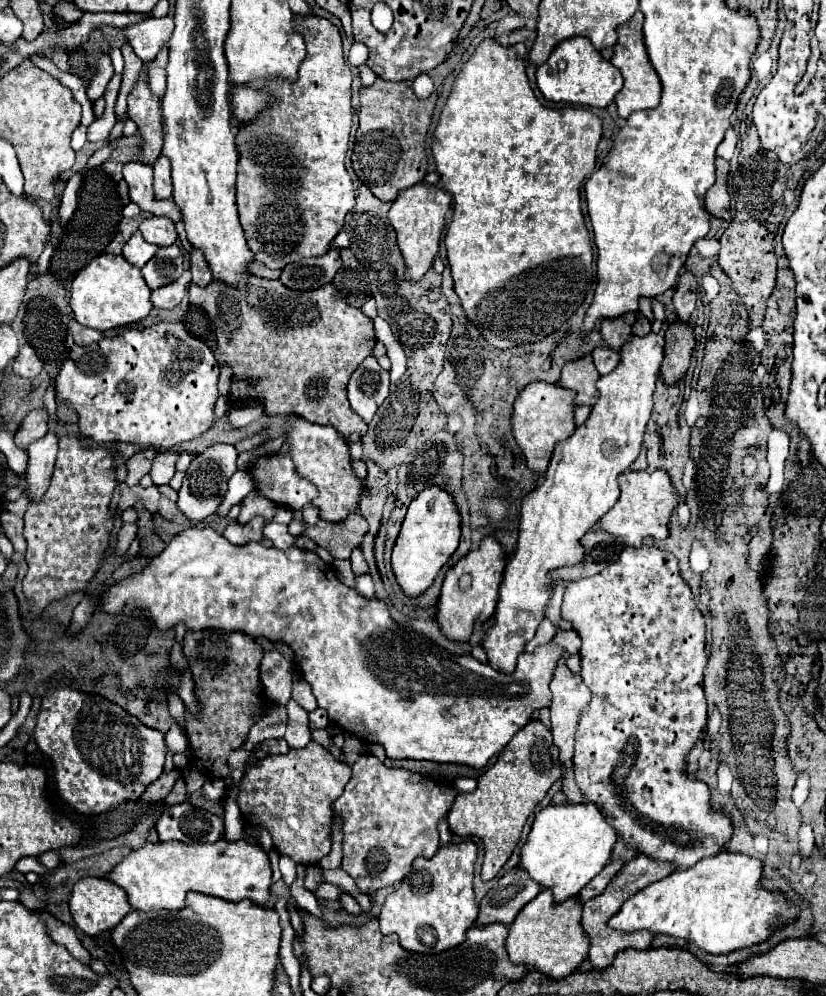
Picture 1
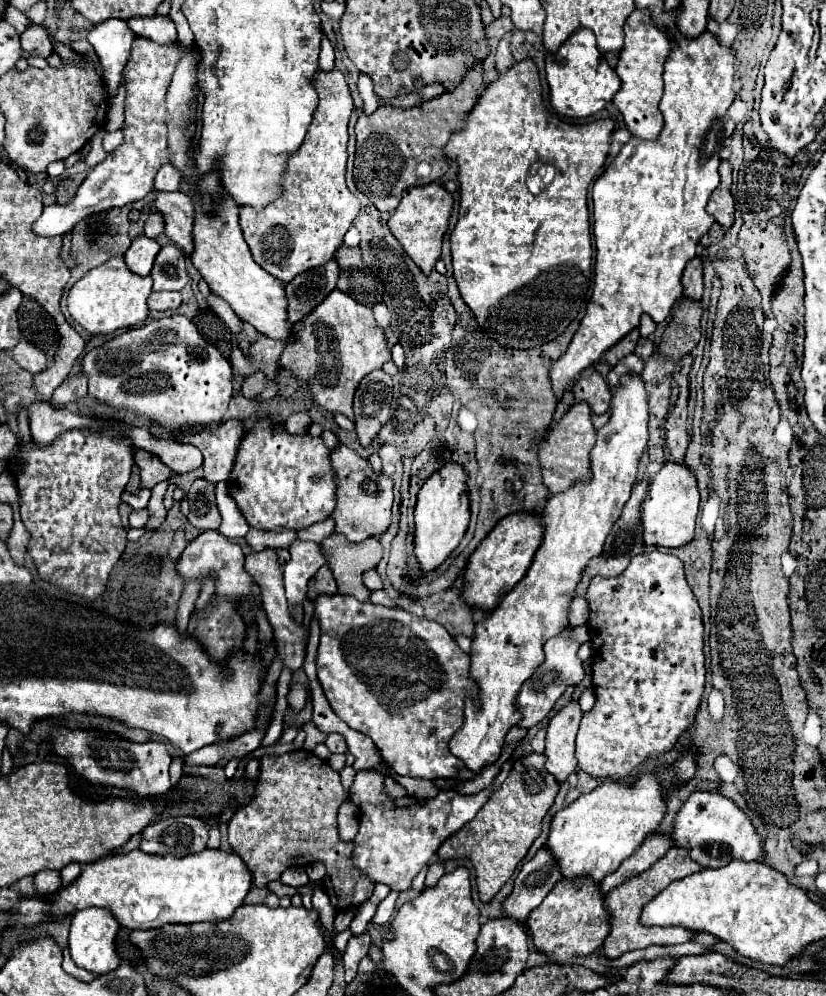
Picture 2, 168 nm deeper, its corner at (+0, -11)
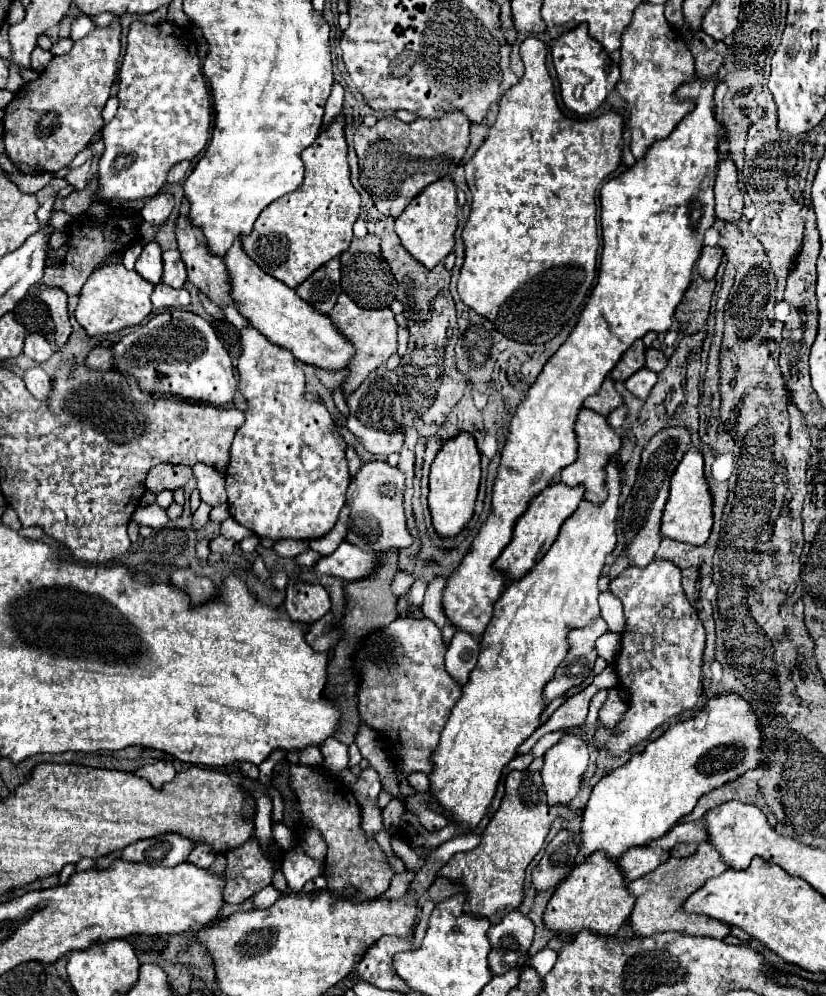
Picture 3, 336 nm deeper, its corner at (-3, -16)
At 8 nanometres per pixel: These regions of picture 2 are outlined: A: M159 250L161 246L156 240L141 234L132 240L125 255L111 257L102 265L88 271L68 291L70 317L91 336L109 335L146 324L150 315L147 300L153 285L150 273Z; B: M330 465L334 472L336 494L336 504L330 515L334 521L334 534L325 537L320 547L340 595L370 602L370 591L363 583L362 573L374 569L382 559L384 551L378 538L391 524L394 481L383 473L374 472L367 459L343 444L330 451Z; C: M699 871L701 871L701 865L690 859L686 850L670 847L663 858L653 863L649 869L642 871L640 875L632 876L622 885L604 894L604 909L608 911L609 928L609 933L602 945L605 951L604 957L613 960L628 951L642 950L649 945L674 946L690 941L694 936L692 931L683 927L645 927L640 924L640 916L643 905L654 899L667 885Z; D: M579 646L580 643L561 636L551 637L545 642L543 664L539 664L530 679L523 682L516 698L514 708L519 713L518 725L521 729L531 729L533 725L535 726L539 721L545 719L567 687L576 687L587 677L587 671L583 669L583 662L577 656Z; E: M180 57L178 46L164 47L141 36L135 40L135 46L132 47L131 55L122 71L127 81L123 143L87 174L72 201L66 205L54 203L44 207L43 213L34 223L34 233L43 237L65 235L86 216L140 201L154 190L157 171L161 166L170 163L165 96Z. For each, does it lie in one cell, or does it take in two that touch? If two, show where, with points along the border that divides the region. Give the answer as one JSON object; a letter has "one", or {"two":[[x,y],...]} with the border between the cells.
{"A":{"two":[[123,256],[124,262],[130,270],[136,274],[149,276]]},"B":{"two":[[334,534],[343,534],[353,542],[361,541],[367,537],[377,538]]},"C":"one","D":"one","E":"one"}

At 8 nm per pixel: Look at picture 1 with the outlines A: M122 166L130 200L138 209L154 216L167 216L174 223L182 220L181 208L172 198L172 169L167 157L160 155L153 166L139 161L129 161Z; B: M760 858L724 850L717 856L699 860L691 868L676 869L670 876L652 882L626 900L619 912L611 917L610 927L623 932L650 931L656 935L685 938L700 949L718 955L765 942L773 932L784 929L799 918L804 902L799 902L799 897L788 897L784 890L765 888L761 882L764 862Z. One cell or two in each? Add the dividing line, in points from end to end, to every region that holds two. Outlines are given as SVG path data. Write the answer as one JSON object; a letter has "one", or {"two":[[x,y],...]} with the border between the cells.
{"A":{"two":[[152,166],[154,192],[162,198],[171,197]]},"B":"one"}

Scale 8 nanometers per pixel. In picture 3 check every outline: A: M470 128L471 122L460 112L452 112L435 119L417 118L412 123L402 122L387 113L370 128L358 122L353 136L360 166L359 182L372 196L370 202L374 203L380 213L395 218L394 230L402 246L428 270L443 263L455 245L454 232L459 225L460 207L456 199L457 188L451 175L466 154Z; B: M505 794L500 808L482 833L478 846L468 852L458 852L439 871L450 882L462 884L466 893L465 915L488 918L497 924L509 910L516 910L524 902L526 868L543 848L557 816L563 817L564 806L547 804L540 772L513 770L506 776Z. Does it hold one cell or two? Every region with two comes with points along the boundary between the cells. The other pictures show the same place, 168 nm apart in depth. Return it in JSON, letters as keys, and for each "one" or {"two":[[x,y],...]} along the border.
{"A":{"two":[[450,175],[448,174],[430,183],[395,218]]},"B":"one"}

